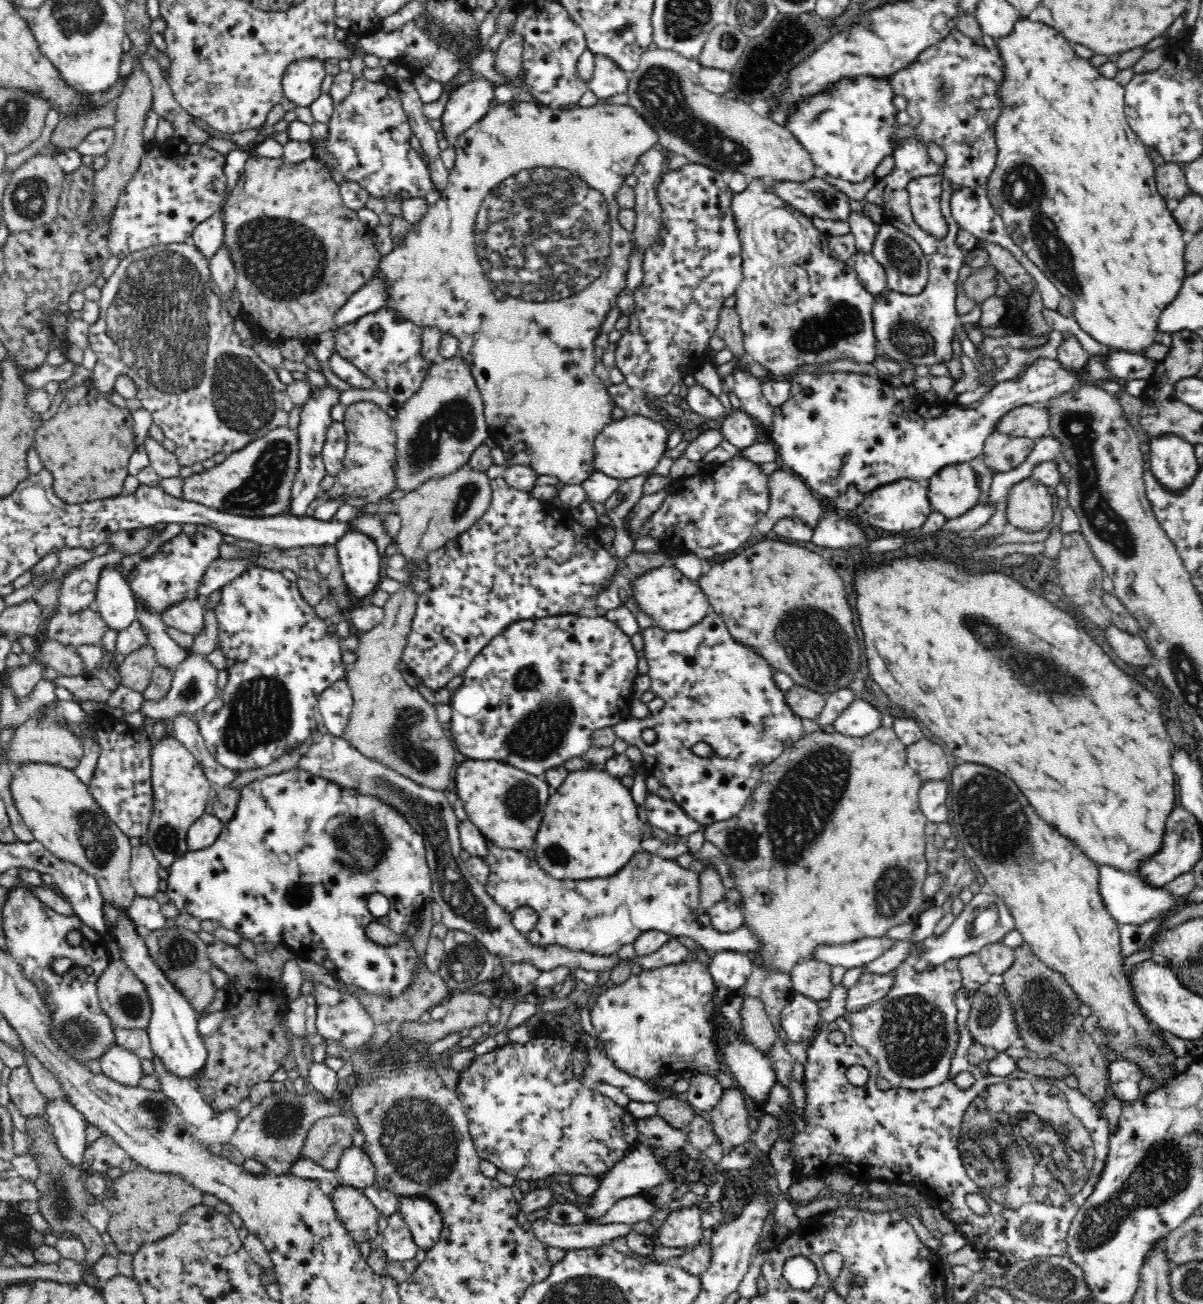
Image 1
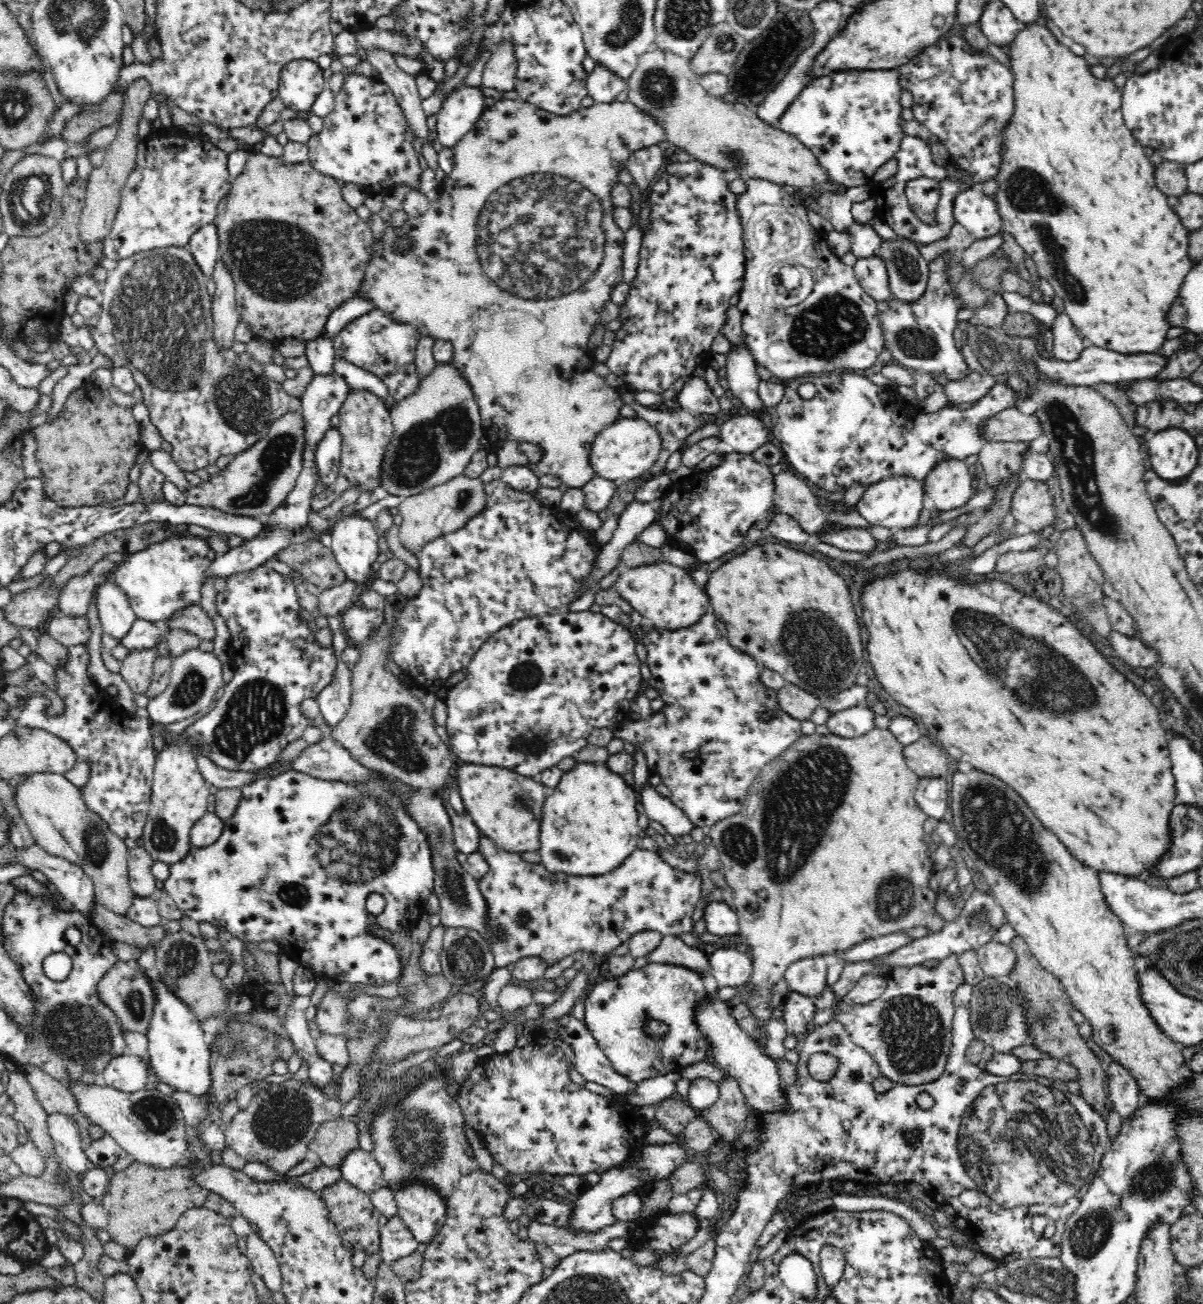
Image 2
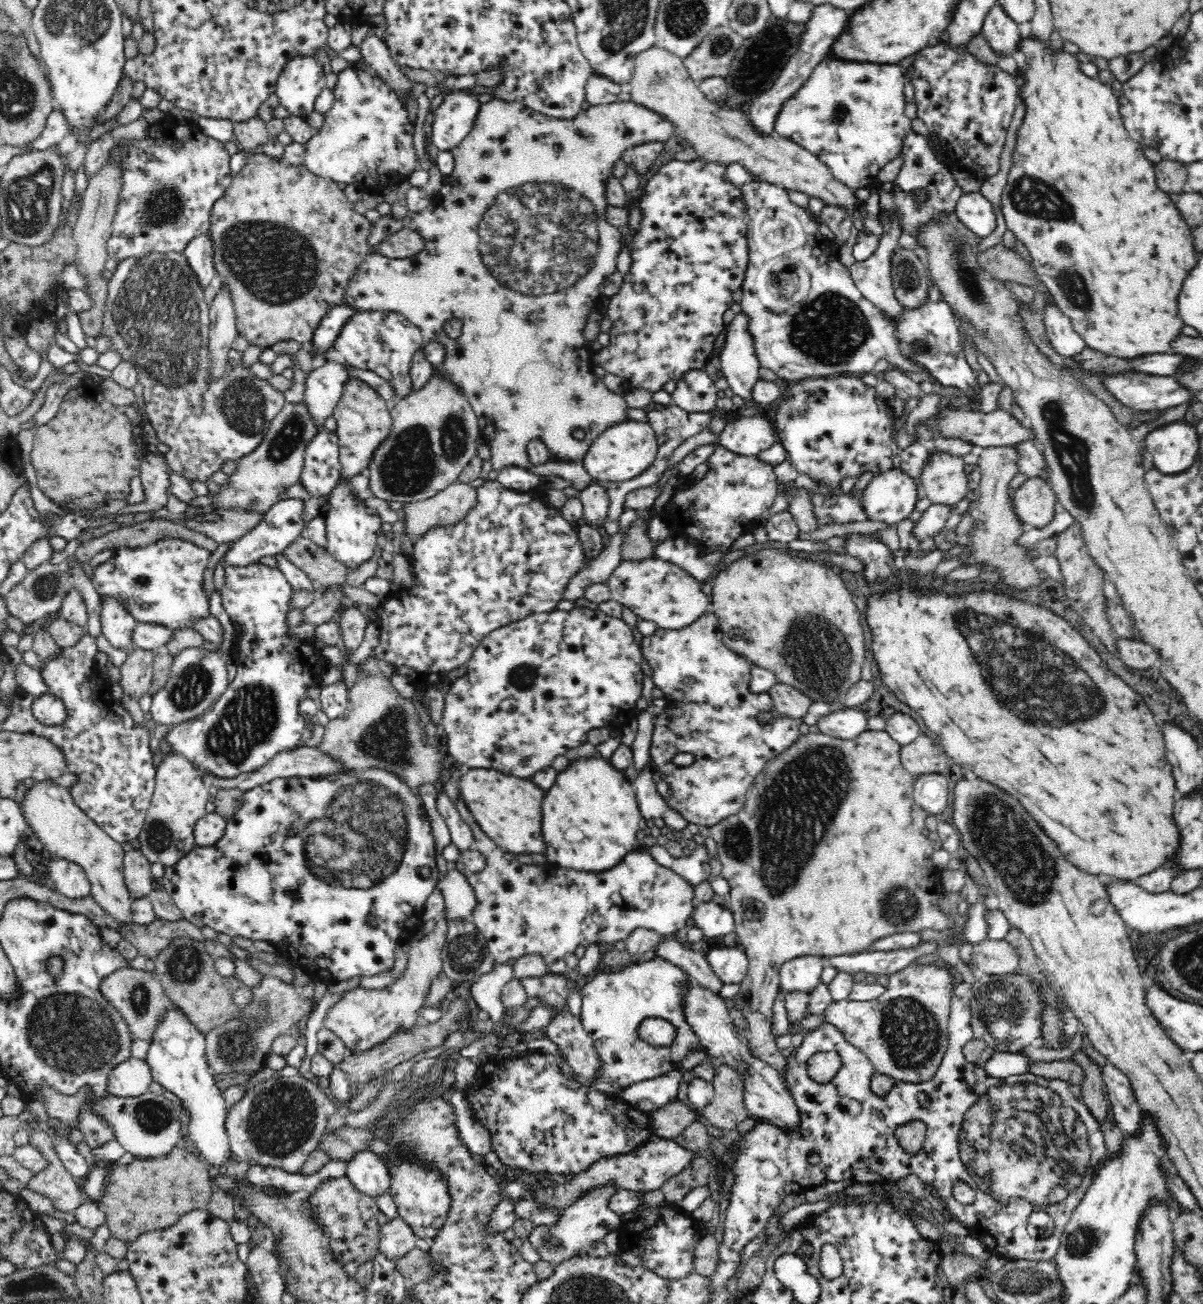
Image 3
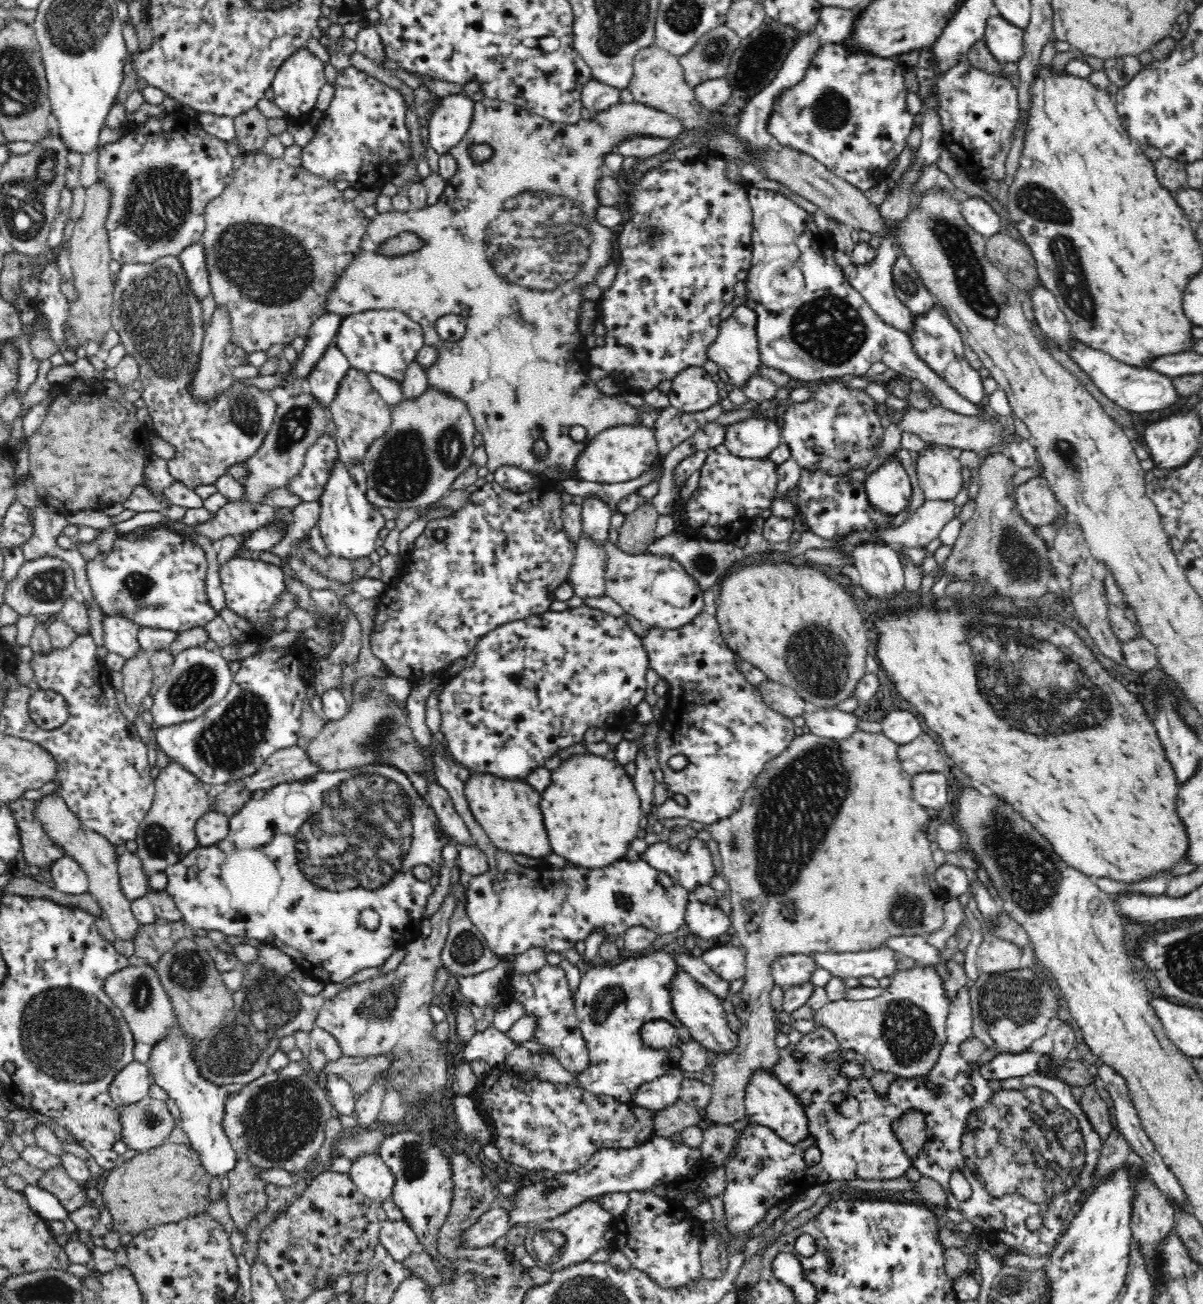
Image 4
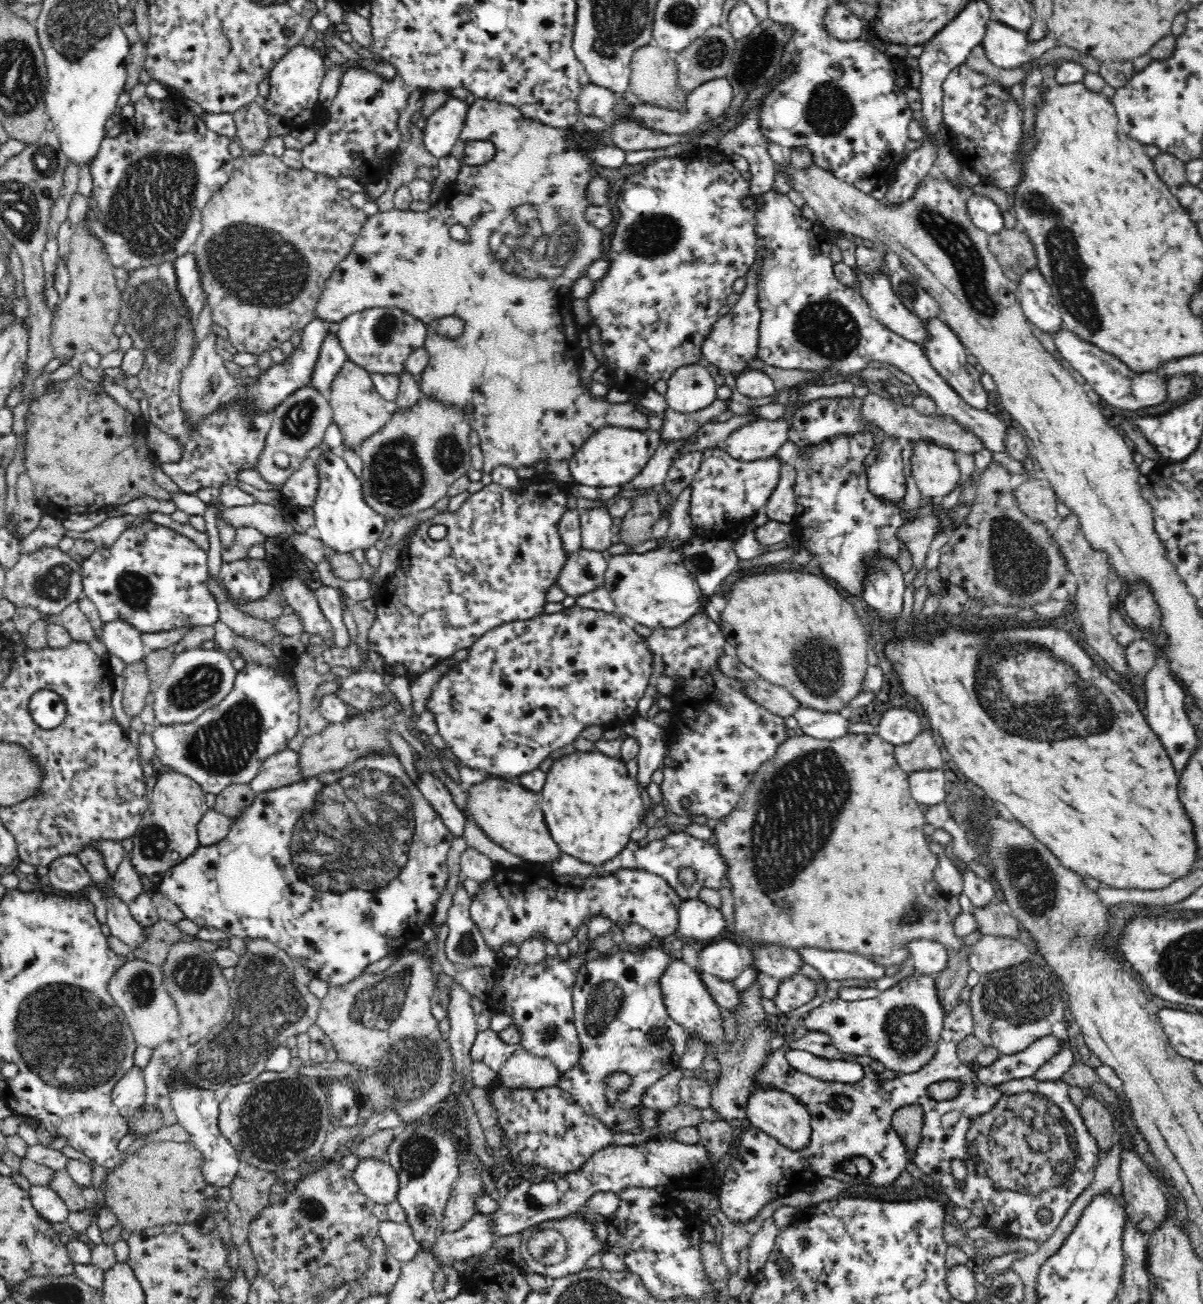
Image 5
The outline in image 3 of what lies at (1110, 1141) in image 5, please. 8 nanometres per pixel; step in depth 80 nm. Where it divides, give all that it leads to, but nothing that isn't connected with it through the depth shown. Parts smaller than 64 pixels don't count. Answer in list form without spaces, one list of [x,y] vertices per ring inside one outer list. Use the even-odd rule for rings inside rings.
[[[1078,1051],[1074,1056],[1074,1061],[1085,1071],[1079,1099],[1088,1107],[1088,1111],[1092,1113],[1094,1119],[1098,1121],[1100,1129],[1105,1133],[1106,1118],[1108,1118],[1108,1099],[1104,1096],[1102,1089],[1102,1085],[1105,1083],[1103,1082],[1101,1067],[1096,1065],[1082,1051]]]

